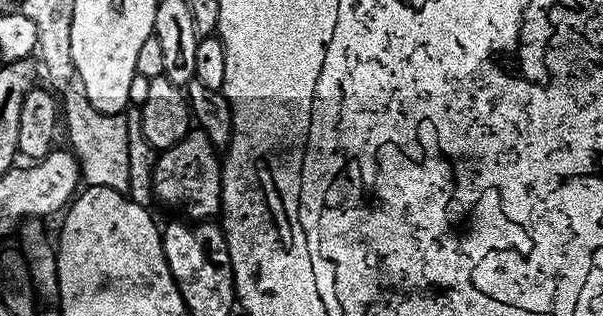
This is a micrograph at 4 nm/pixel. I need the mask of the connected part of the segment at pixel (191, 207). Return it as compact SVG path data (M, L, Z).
M197 127L192 128L173 147L162 150L154 173L154 196L167 205L179 205L184 218L206 221L220 212L223 199L221 157Z

